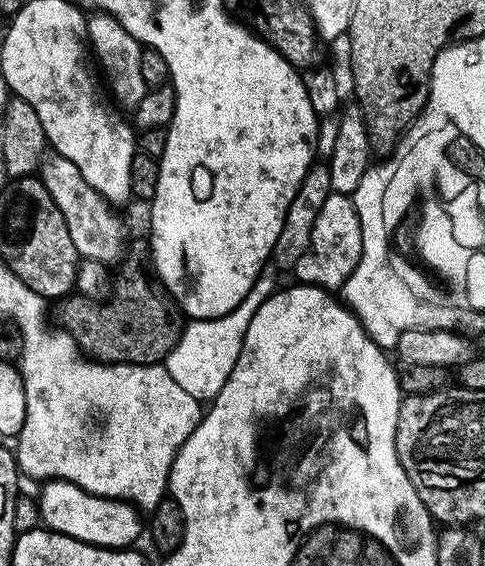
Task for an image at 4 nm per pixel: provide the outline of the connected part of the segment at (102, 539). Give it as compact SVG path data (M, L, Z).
M57 478L44 482L41 489L41 497L38 496L37 499L41 520L46 528L52 529L55 533L107 549L132 548L140 535L142 537L144 534L145 523L142 514L132 502L96 496L72 481Z

